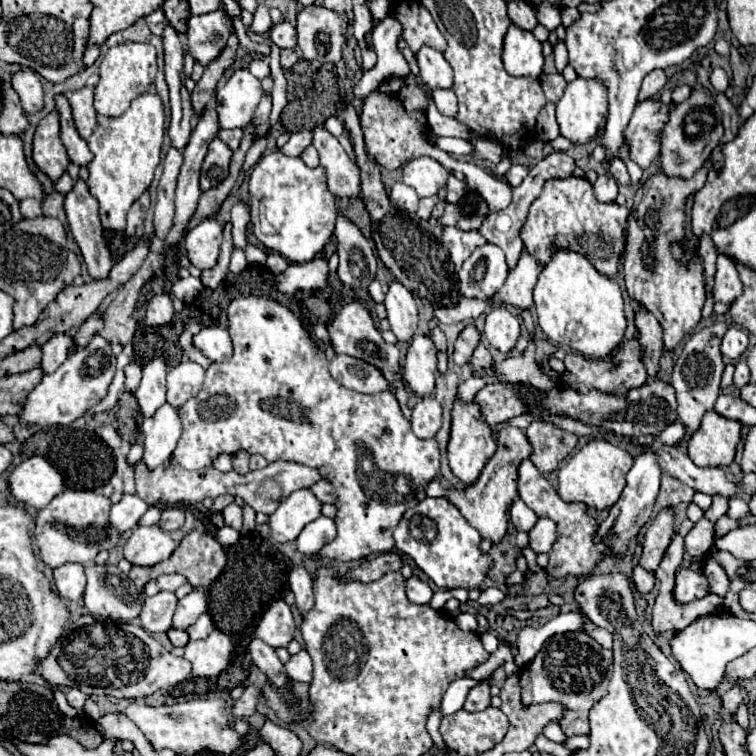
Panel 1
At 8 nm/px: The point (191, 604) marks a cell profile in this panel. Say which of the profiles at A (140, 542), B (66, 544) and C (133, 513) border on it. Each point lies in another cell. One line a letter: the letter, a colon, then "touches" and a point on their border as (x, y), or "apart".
A: apart
B: apart
C: apart

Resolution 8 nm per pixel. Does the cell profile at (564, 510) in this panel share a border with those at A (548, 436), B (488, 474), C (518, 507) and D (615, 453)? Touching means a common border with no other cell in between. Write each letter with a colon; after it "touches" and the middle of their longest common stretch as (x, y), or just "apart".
A: touches (536, 467)
B: touches (517, 476)
C: touches (528, 506)
D: touches (570, 501)

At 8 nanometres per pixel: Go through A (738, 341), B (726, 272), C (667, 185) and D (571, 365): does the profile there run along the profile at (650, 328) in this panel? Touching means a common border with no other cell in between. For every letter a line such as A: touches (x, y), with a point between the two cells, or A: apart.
A: apart
B: apart
C: touches (658, 322)
D: touches (640, 358)

